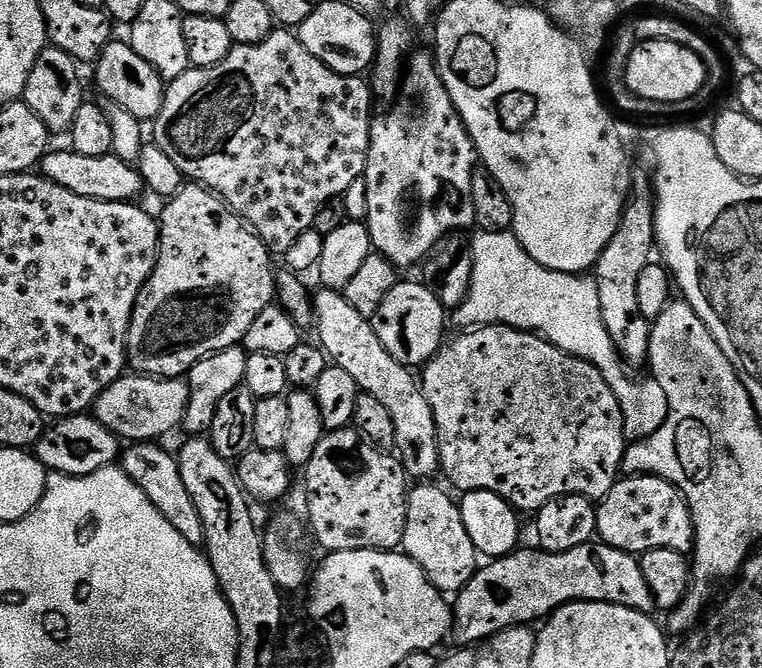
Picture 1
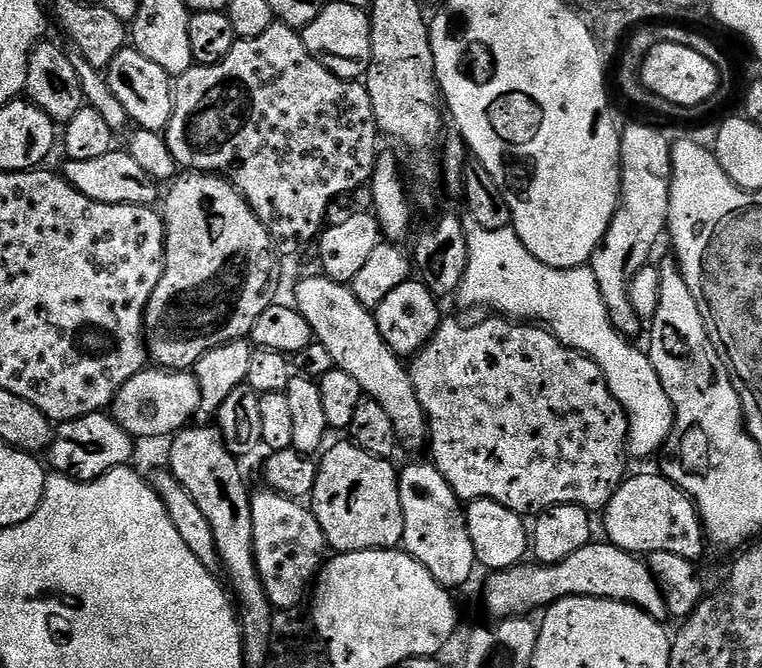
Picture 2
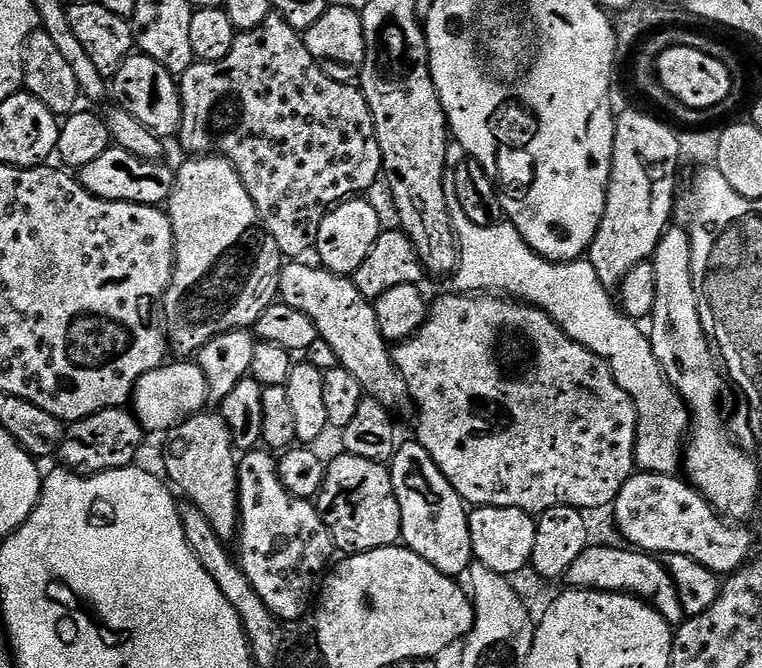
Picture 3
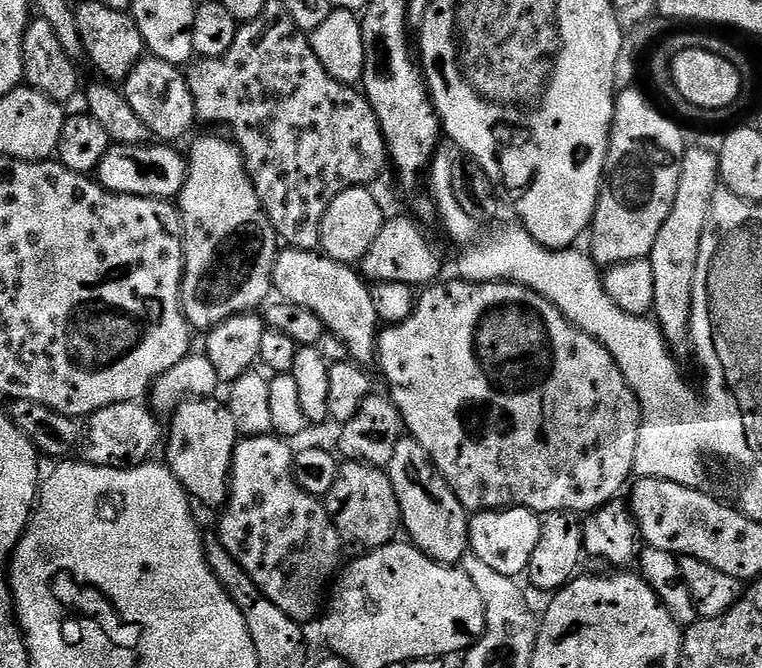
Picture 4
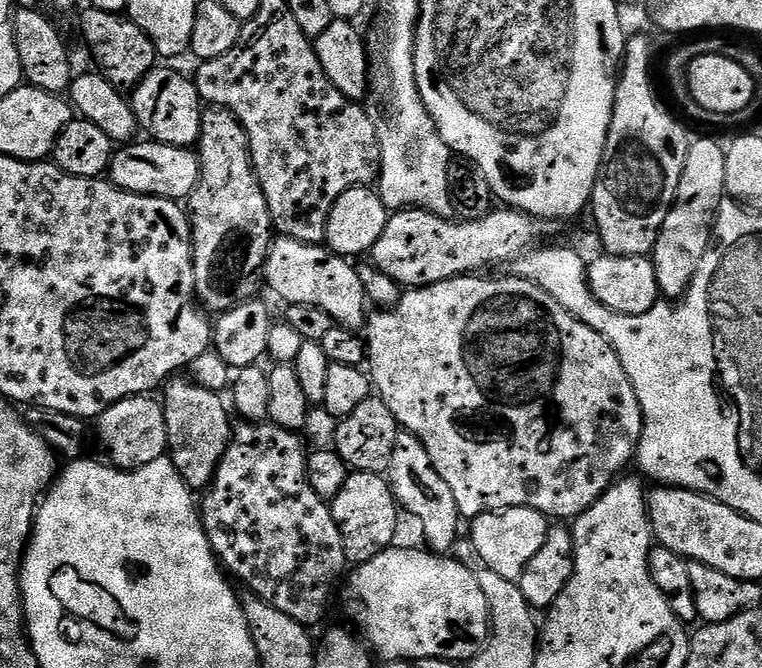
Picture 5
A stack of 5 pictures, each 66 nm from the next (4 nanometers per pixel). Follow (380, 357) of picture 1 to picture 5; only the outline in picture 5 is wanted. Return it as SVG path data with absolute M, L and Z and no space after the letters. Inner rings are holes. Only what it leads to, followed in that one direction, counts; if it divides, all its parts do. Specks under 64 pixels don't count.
M280 238L272 245L268 251L268 260L264 264L263 279L284 299L285 305L301 304L302 306L318 306L318 310L326 310L330 318L341 328L360 330L366 324L366 311L364 307L369 307L370 301L364 294L364 287L360 281L359 271L354 267L351 259L340 256L327 246L318 244L303 244L297 240Z

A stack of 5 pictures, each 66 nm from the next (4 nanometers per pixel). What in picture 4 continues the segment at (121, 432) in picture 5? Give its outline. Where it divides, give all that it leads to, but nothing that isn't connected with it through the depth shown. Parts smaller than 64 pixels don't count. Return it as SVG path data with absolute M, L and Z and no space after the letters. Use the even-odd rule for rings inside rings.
M131 400L118 402L114 406L106 406L94 415L87 417L82 428L78 445L78 456L83 463L93 464L99 468L137 468L139 464L147 464L153 459L152 451L162 444L162 424L158 421L157 413L153 412L147 403Z

